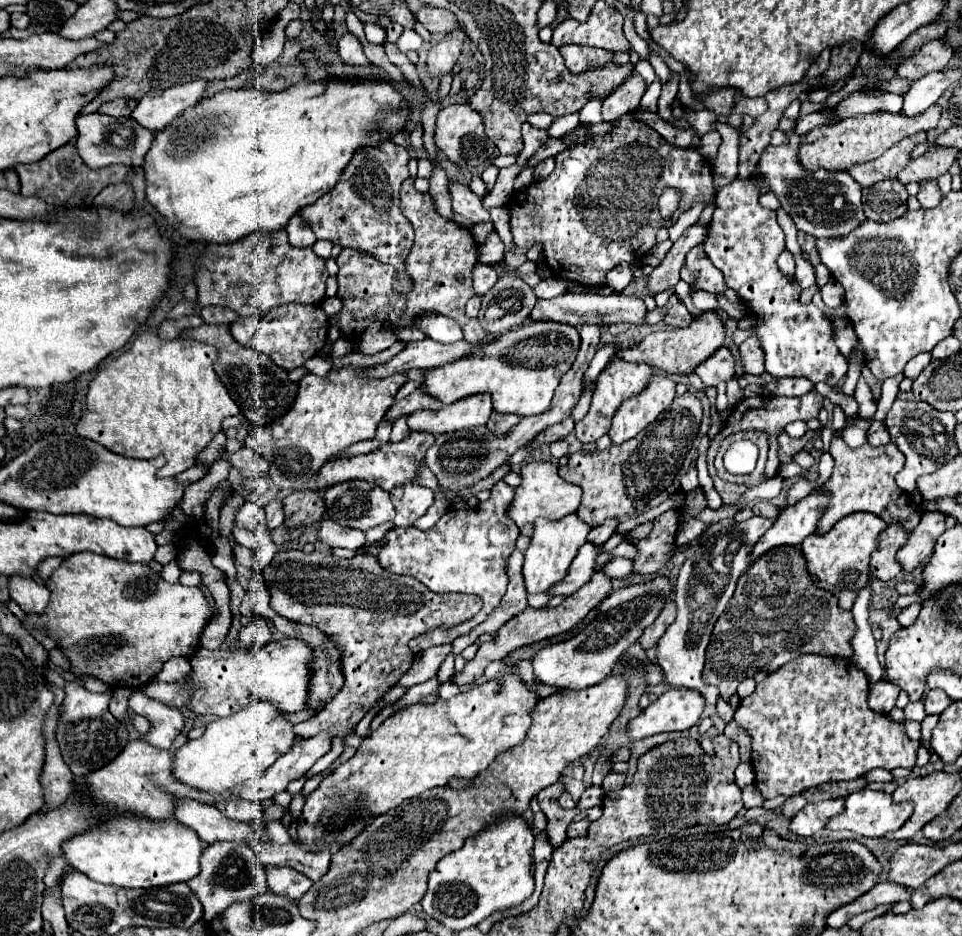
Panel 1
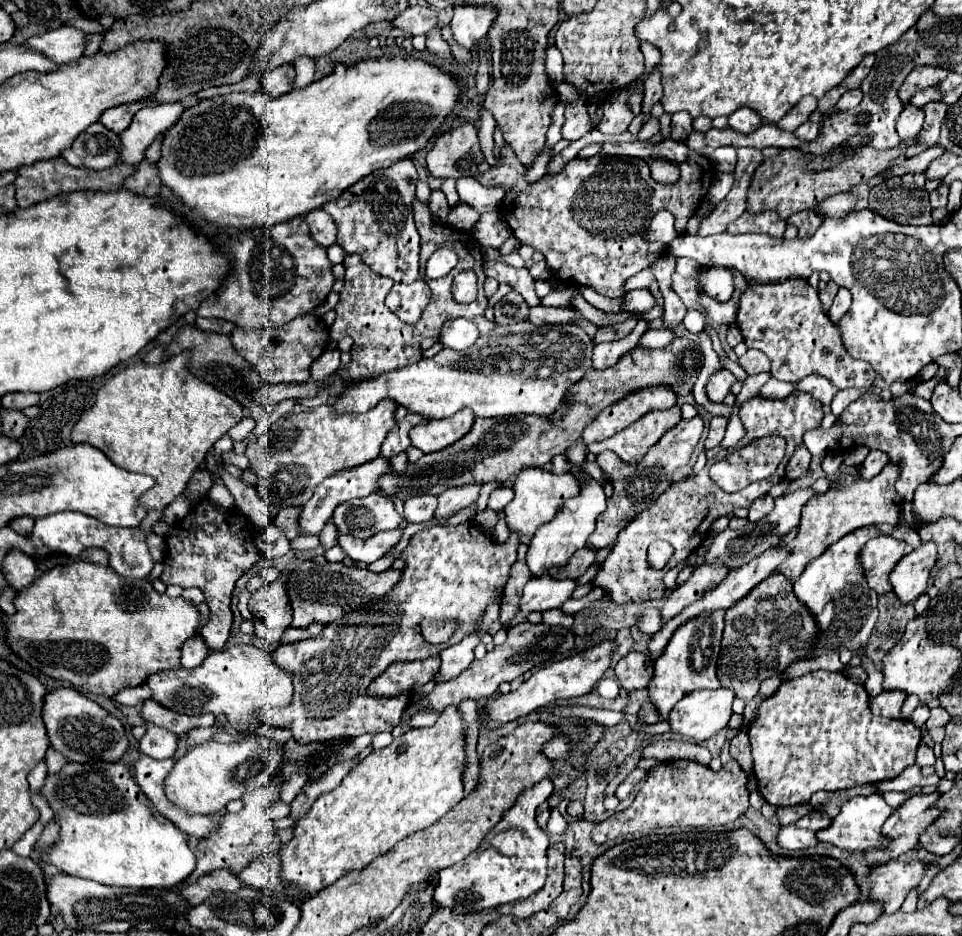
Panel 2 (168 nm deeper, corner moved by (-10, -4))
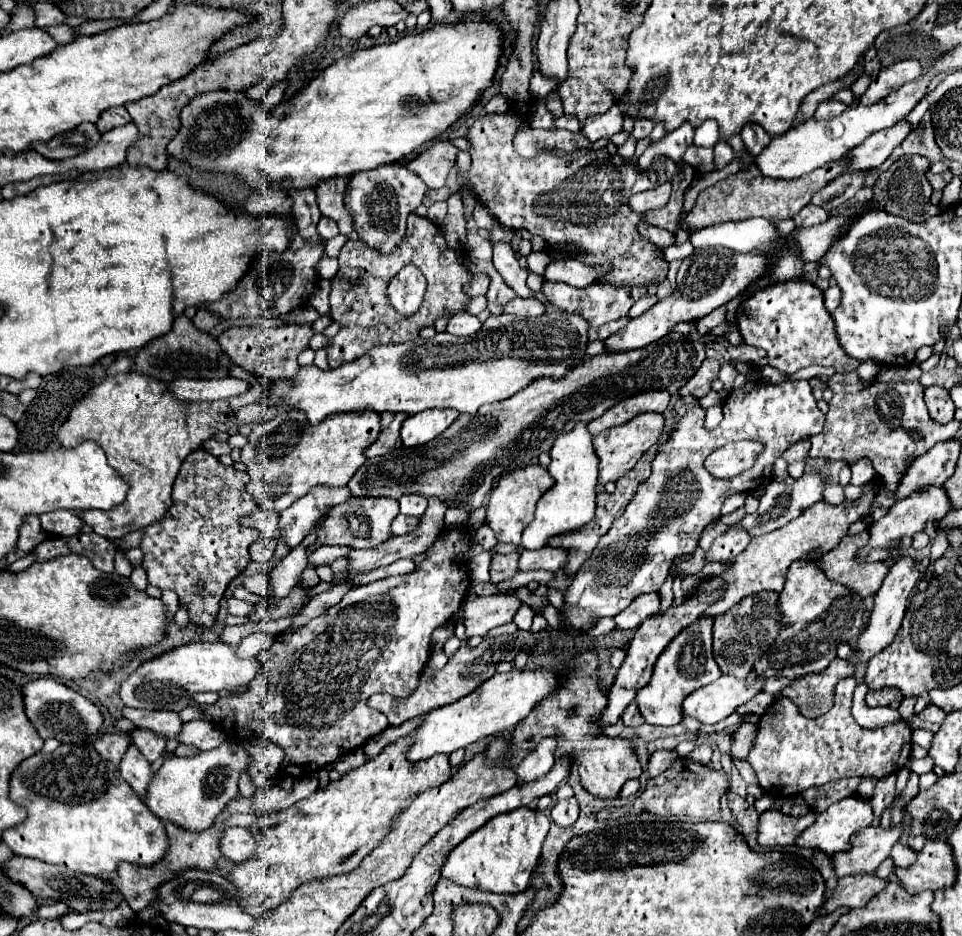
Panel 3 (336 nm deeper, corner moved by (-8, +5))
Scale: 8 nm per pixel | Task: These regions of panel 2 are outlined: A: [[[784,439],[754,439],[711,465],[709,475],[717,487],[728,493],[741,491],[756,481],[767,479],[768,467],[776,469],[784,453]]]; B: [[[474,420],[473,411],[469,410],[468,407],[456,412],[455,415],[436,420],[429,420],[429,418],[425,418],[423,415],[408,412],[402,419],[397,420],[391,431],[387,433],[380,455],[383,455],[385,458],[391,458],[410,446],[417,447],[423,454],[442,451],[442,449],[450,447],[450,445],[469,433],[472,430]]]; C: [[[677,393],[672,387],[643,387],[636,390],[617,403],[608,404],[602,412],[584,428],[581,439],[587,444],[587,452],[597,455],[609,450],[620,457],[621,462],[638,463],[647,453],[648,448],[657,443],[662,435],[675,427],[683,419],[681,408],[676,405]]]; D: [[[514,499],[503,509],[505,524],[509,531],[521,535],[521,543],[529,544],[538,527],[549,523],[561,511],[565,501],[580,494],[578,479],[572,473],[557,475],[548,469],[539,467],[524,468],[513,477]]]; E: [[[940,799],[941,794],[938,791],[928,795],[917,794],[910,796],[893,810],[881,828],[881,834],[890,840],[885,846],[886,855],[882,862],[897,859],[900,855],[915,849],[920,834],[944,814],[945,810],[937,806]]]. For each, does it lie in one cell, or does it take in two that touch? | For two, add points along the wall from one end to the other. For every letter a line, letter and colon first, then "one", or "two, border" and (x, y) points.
A: one
B: two, border (428, 419), (426, 422), (416, 424), (409, 431), (408, 435), (411, 445)
C: two, border (676, 405), (666, 409), (650, 410), (608, 438), (587, 445)
D: one
E: one

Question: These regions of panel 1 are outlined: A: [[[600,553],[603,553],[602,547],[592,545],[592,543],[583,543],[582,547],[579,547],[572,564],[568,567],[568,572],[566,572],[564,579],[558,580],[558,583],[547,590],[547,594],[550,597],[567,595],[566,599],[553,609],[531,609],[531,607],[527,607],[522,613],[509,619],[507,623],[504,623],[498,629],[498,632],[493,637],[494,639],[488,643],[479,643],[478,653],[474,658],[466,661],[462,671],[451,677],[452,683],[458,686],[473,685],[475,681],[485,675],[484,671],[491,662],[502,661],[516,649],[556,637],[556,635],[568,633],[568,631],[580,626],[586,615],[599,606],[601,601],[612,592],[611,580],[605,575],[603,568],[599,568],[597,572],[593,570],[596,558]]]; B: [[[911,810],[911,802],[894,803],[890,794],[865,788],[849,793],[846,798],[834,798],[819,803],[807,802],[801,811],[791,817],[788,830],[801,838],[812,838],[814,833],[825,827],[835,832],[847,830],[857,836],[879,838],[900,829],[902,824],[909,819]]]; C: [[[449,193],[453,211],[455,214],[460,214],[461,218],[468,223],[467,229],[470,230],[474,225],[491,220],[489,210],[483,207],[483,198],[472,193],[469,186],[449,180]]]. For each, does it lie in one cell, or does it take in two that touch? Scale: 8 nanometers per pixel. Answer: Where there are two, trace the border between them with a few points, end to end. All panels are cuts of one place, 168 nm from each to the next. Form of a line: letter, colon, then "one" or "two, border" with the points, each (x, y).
A: two, border (594, 571), (587, 582), (567, 595)
B: two, border (845, 798), (842, 803), (842, 811), (831, 818), (825, 826)
C: one

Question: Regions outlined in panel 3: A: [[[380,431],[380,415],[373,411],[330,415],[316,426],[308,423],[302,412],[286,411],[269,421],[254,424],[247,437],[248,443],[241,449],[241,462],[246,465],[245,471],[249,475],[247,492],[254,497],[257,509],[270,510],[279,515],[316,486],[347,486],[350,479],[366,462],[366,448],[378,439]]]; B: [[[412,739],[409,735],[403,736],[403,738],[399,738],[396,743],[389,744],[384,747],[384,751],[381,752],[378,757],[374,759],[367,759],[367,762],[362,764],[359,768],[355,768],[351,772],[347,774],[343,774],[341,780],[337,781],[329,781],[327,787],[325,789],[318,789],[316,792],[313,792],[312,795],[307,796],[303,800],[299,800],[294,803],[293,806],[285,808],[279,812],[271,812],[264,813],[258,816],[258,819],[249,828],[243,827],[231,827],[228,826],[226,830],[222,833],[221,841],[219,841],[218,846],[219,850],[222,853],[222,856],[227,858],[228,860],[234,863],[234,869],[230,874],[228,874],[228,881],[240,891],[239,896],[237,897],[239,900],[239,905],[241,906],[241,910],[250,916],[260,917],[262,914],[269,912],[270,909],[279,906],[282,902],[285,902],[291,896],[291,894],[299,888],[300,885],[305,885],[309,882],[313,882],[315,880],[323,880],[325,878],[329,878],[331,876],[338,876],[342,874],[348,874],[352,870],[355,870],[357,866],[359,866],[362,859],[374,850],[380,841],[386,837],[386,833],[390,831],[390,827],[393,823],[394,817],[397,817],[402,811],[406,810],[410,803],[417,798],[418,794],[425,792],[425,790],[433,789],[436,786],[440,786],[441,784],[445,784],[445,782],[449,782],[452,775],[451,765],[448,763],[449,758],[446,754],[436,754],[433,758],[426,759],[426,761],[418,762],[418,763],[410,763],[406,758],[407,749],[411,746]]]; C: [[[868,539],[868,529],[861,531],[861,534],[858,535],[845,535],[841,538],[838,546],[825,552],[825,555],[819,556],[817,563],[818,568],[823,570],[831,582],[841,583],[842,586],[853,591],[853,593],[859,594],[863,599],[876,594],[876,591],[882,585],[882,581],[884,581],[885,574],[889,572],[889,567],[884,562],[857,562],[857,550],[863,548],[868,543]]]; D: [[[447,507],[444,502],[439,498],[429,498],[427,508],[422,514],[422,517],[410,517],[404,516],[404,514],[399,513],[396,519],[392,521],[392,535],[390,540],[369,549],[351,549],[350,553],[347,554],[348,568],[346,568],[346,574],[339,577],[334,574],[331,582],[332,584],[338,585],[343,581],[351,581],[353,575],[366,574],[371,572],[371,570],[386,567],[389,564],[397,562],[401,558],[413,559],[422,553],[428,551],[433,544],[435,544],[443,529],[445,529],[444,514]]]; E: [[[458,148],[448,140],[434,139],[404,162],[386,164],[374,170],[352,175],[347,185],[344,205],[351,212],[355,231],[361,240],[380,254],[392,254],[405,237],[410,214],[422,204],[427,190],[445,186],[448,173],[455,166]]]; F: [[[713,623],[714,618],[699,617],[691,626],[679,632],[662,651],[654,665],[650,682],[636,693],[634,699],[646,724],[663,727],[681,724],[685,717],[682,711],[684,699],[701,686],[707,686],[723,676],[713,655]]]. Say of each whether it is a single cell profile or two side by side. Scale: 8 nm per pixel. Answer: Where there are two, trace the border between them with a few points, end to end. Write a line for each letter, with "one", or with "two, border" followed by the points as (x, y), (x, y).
A: one
B: two, border (249, 829), (249, 833), (255, 840), (255, 850), (249, 858), (234, 863)
C: one
D: two, border (420, 518), (414, 530), (409, 533), (393, 536)
E: two, border (404, 162), (405, 166), (421, 180), (427, 189)
F: one

